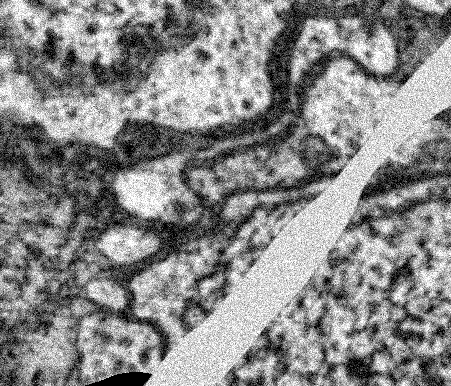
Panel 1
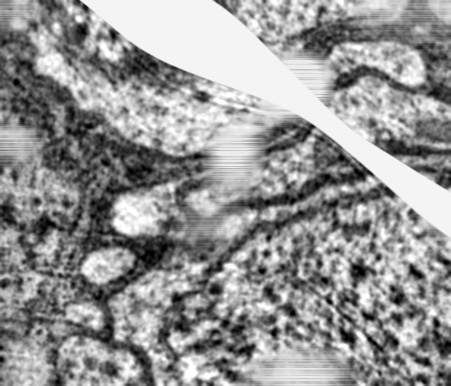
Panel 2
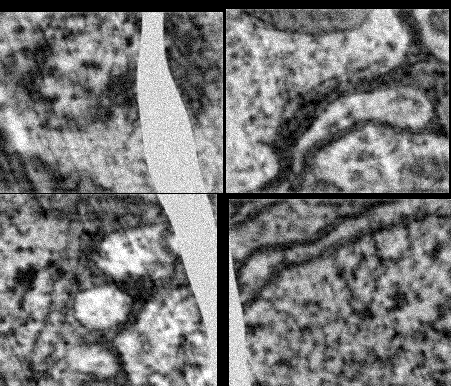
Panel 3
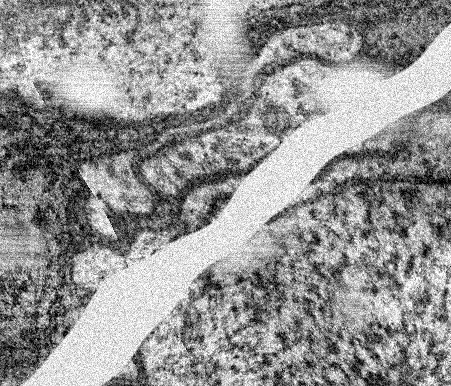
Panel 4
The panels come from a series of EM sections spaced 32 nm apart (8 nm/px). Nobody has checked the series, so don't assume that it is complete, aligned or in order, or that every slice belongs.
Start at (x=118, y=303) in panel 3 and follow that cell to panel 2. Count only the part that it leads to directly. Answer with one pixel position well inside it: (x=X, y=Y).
(x=105, y=266)

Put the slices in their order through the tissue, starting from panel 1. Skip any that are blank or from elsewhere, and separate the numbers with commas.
1, 2, 3, 4

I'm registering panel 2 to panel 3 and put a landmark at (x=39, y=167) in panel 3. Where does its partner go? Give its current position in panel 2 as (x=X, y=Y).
(x=63, y=95)

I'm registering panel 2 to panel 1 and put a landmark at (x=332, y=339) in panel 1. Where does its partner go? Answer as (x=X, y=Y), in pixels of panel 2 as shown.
(x=307, y=330)

